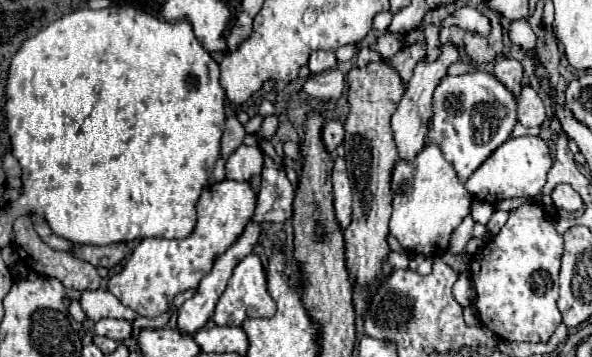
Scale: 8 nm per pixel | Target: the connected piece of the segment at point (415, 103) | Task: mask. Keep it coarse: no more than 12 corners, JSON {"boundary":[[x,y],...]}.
{"boundary":[[445,43],[435,61],[421,59],[391,119],[399,155],[425,145],[433,91],[461,59]]}

